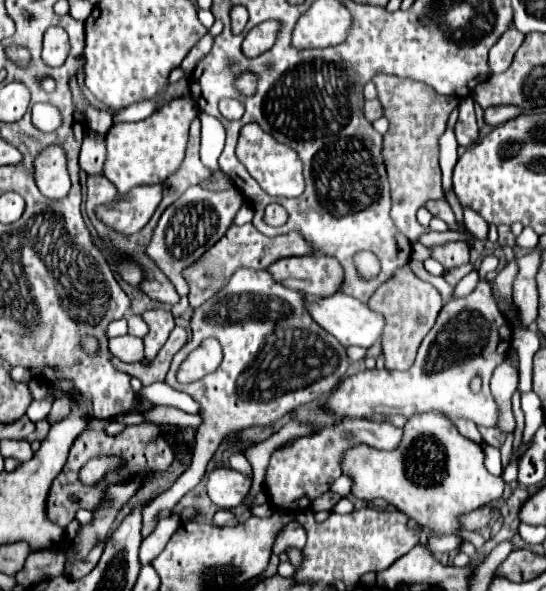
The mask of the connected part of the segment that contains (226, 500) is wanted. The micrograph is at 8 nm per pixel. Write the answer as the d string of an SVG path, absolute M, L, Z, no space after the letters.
M220 465L208 477L208 495L222 509L234 509L246 497L252 481L232 467Z

